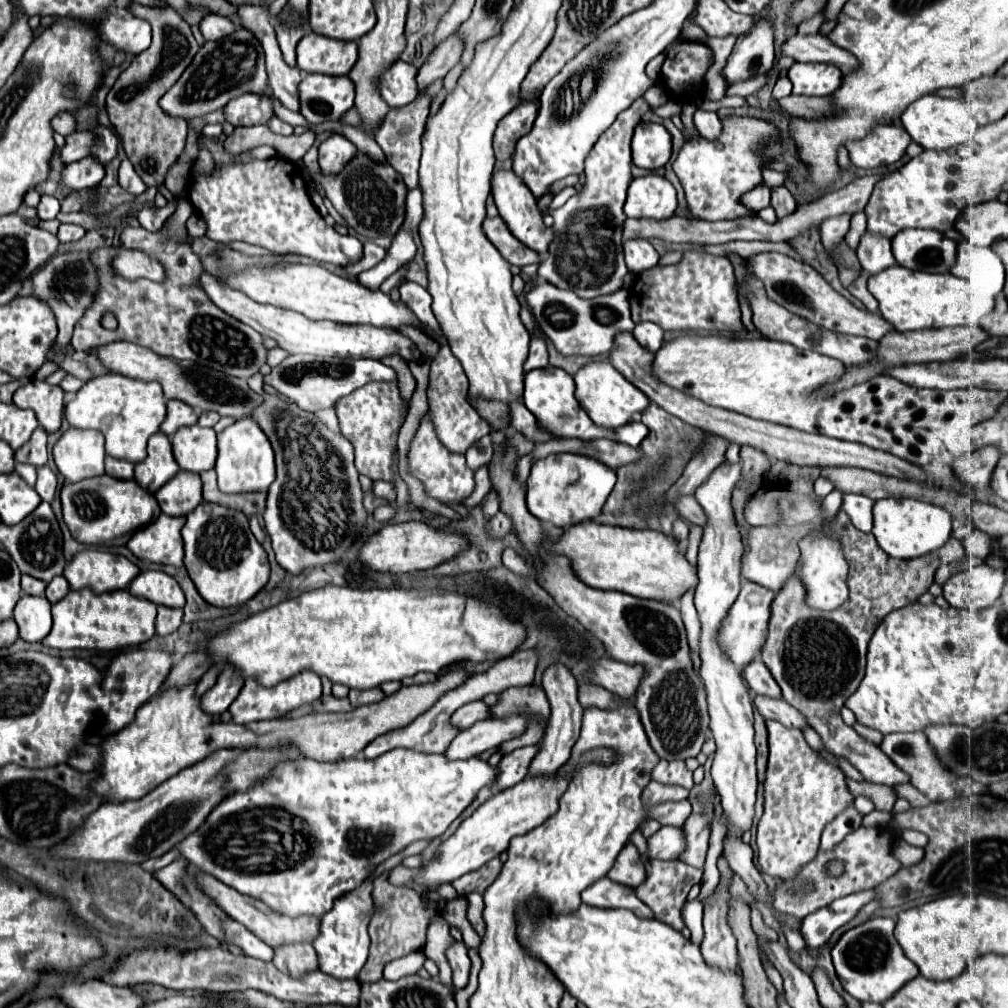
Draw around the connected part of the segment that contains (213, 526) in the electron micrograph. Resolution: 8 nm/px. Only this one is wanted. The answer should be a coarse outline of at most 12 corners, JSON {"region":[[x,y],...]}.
{"region":[[211,502],[181,536],[197,592],[241,606],[267,584],[243,512]]}

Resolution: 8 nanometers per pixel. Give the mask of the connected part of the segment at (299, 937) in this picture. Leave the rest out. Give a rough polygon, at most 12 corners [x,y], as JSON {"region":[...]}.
{"region":[[197,872],[199,886],[271,948],[309,942],[315,916],[291,918]]}

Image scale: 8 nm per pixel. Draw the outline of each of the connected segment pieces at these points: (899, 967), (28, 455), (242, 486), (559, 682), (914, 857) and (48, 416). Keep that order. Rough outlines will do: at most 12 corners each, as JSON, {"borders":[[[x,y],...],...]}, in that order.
{"borders":[[[873,916],[833,946],[843,988],[885,1002],[919,968]],[[41,426],[21,446],[19,454],[33,466],[49,460],[47,432]],[[253,418],[217,434],[227,494],[267,490],[273,448]],[[565,666],[543,674],[551,716],[533,776],[557,772],[579,738],[583,706]],[[897,840],[893,852],[903,866],[923,860],[923,848]],[[41,380],[23,384],[13,402],[31,408],[47,432],[63,420],[63,390]]]}

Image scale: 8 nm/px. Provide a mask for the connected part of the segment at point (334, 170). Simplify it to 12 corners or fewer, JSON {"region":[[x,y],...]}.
{"region":[[341,134],[319,146],[323,174],[339,174],[357,148]]}

